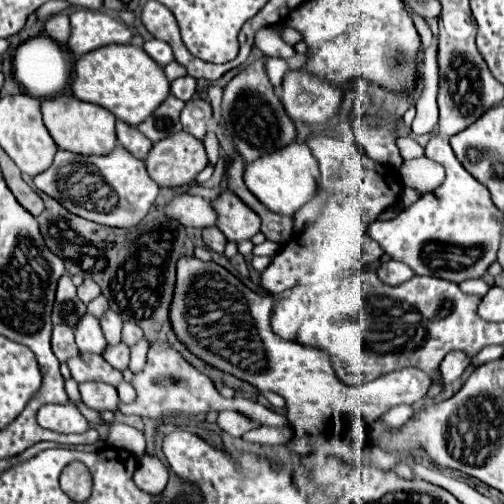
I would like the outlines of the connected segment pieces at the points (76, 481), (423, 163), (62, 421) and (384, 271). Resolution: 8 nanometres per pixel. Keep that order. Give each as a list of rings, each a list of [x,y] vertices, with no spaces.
[[[72,461],[60,475],[60,487],[74,501],[88,499],[92,491],[92,477],[86,465],[80,461]]]
[[[426,157],[404,161],[400,167],[400,177],[406,187],[412,187],[416,193],[424,195],[428,191],[434,191],[444,181],[444,167],[438,163],[432,163]]]
[[[72,403],[40,407],[36,421],[40,427],[56,431],[56,433],[84,433],[84,431],[88,431],[88,421],[82,417],[82,413]]]
[[[394,259],[382,263],[382,265],[376,269],[376,273],[378,273],[378,277],[380,277],[384,283],[388,283],[388,285],[400,285],[400,283],[404,283],[404,281],[408,281],[408,279],[414,277],[414,271],[412,271],[412,269],[408,269],[404,263],[394,261]]]

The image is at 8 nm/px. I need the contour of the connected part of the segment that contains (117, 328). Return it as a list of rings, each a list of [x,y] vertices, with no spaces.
[[[106,309],[102,319],[100,319],[100,327],[102,327],[102,333],[106,337],[106,341],[110,345],[116,345],[120,343],[120,333],[122,333],[122,319],[120,315],[116,315],[116,311],[112,309]]]

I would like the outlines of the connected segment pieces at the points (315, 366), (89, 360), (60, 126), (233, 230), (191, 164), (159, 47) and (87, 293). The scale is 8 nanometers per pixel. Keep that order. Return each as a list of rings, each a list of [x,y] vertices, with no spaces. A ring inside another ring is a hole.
[[[196,257],[178,261],[176,291],[170,307],[170,321],[178,339],[206,363],[252,383],[260,391],[282,395],[286,399],[286,417],[294,429],[318,433],[324,429],[328,417],[346,413],[360,415],[366,423],[372,423],[394,405],[412,405],[426,395],[430,379],[414,367],[386,373],[358,387],[344,385],[336,377],[328,353],[286,341],[270,329],[268,319],[272,309],[274,299],[270,295],[260,297],[250,291],[214,261],[202,263]],[[196,279],[200,279],[200,283],[196,283]]]
[[[76,355],[72,359],[68,359],[68,367],[72,377],[78,383],[84,381],[104,381],[110,385],[118,385],[118,381],[122,379],[122,373],[116,371],[112,365],[108,365],[102,355]]]
[[[58,95],[54,99],[42,101],[42,115],[44,125],[56,141],[58,149],[68,149],[80,155],[106,155],[116,147],[116,117],[100,105],[80,101],[74,95]]]
[[[224,189],[212,207],[216,211],[216,227],[226,235],[228,241],[238,243],[260,231],[260,217],[232,191]]]
[[[180,131],[158,141],[144,163],[148,175],[160,187],[180,187],[196,179],[196,175],[208,165],[208,157],[202,141]]]
[[[150,39],[144,43],[144,51],[160,65],[160,67],[166,67],[168,63],[174,61],[174,55],[172,55],[172,49],[168,47],[168,43],[164,41],[158,41],[158,39]]]
[[[84,279],[84,283],[78,287],[78,297],[84,303],[90,303],[92,299],[96,299],[100,295],[100,287],[92,281],[92,279]]]

